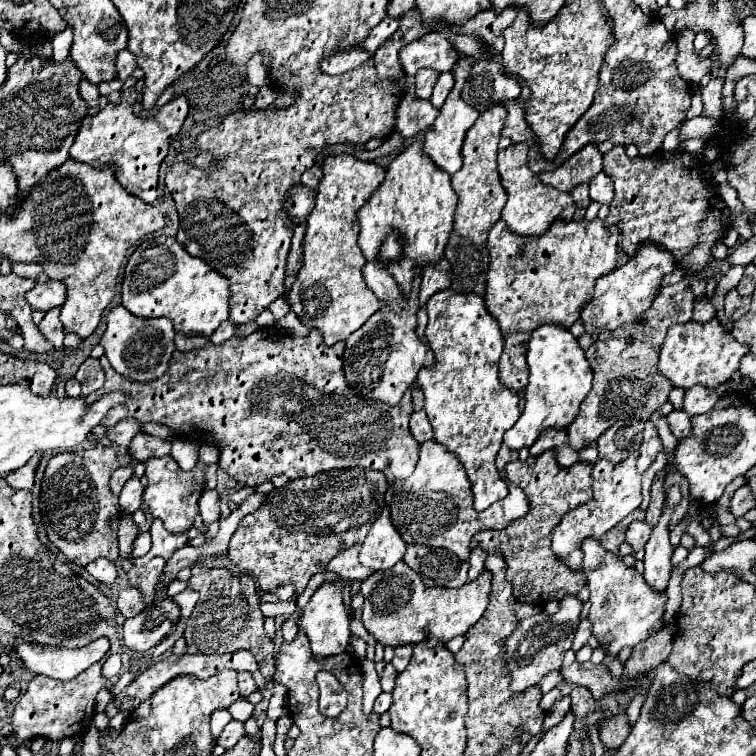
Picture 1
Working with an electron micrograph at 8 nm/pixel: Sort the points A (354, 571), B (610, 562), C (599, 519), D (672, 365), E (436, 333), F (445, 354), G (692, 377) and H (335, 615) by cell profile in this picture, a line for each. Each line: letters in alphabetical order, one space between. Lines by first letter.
A
B
C
D G
E F
H

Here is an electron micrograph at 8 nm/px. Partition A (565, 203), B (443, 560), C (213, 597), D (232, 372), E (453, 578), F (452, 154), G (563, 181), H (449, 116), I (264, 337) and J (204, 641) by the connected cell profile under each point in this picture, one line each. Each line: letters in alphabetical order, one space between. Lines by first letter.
A
B E
C J
D I
F H
G

